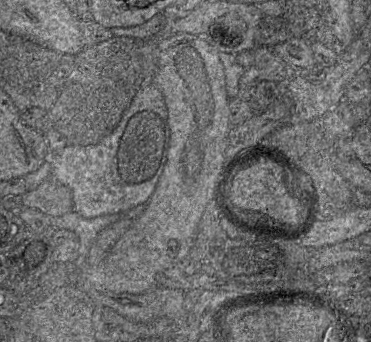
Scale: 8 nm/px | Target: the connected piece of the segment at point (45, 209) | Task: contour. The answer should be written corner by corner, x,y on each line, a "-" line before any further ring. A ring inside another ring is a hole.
51,176
34,190
26,191
22,195
21,203
22,207
37,209
51,218
73,211
70,189

